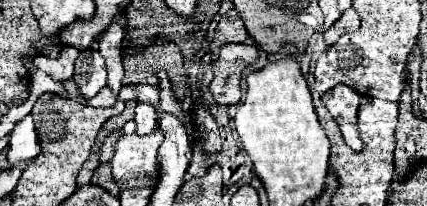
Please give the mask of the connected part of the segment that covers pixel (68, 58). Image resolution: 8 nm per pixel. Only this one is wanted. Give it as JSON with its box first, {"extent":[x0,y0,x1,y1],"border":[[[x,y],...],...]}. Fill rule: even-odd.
{"extent":[34,45,76,81],"border":[[[64,45],[60,49],[60,57],[44,57],[44,55],[36,55],[34,57],[34,65],[42,71],[46,71],[52,79],[56,81],[64,81],[72,77],[74,71],[74,59],[76,59],[76,47]]]}

